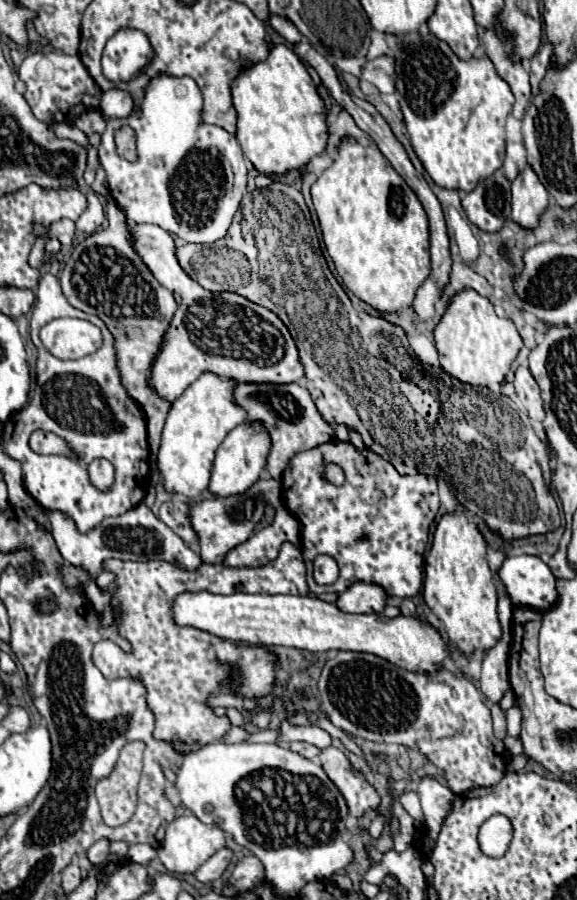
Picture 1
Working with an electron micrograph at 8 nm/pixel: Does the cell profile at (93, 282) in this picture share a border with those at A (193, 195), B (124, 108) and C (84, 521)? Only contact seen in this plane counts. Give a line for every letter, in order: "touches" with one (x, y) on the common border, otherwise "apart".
A: touches (119, 207)
B: apart
C: touches (115, 358)

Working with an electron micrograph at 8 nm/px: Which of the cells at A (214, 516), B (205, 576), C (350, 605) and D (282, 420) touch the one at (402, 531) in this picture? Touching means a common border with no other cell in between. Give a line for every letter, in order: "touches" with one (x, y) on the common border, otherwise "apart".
A: touches (281, 494)
B: touches (305, 569)
C: touches (367, 583)
D: touches (303, 450)

